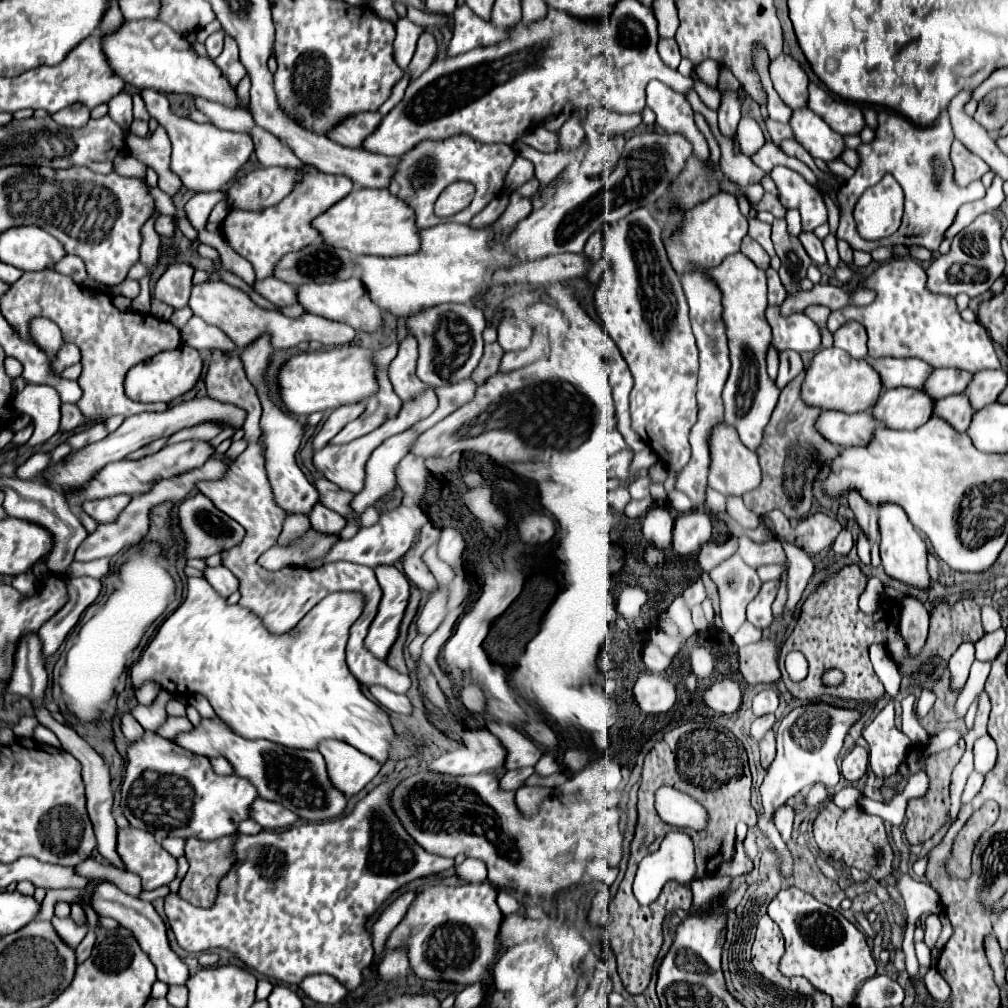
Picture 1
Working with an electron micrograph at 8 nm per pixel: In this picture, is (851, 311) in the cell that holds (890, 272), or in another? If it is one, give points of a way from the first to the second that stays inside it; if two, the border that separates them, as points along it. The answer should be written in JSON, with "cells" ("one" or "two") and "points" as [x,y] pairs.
{"cells":"one","points":[[872,312]]}

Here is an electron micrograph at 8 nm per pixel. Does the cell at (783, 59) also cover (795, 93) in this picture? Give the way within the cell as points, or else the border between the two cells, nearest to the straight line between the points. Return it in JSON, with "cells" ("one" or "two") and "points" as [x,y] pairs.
{"cells":"one","points":[[791,76]]}

